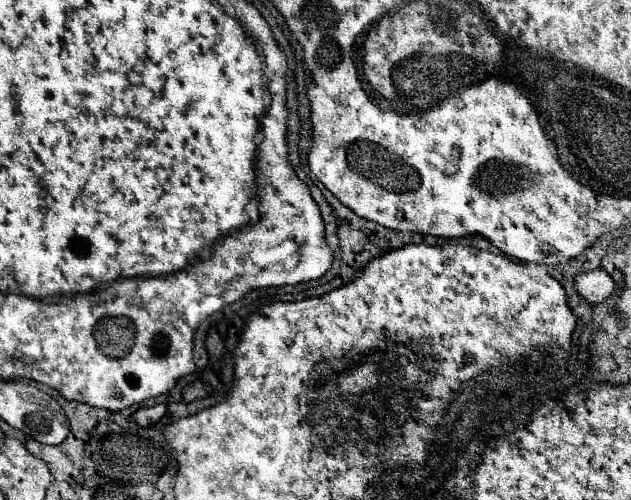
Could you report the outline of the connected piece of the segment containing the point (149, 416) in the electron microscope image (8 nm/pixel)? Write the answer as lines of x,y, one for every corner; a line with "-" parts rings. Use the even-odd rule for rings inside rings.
156,404
156,406
140,408
140,410
134,414
134,420
136,420
138,426
142,426
142,428
152,428
164,414
166,414
166,406
164,406
164,404

